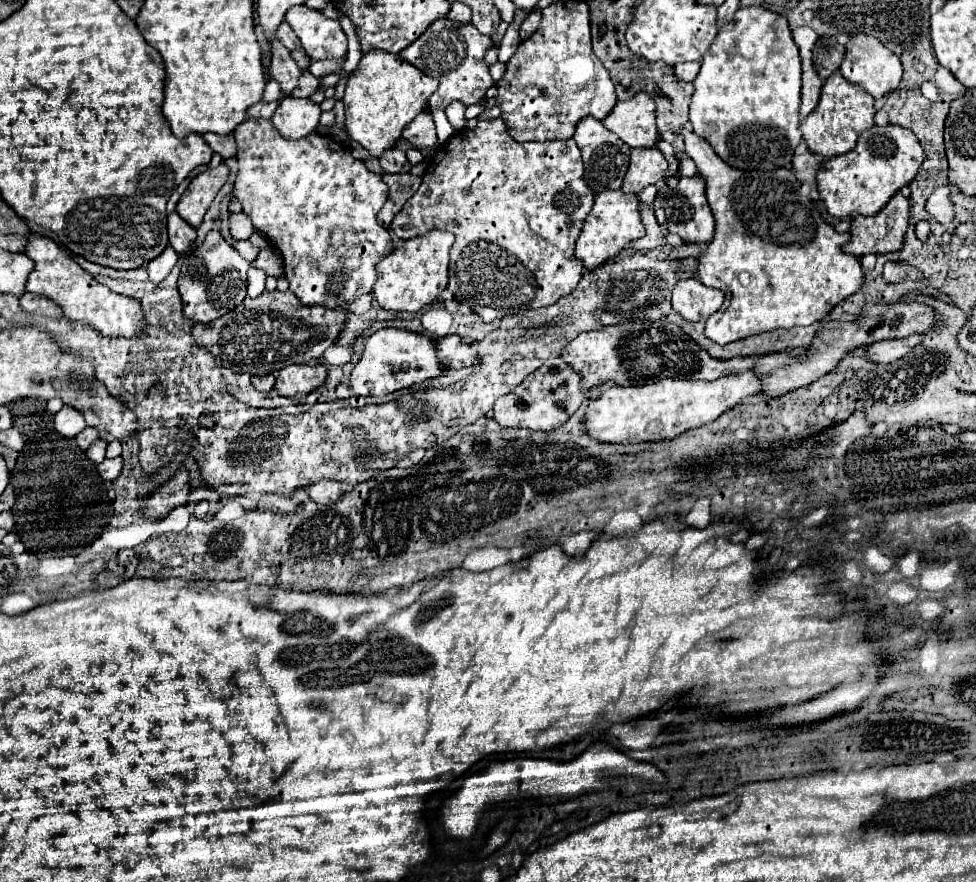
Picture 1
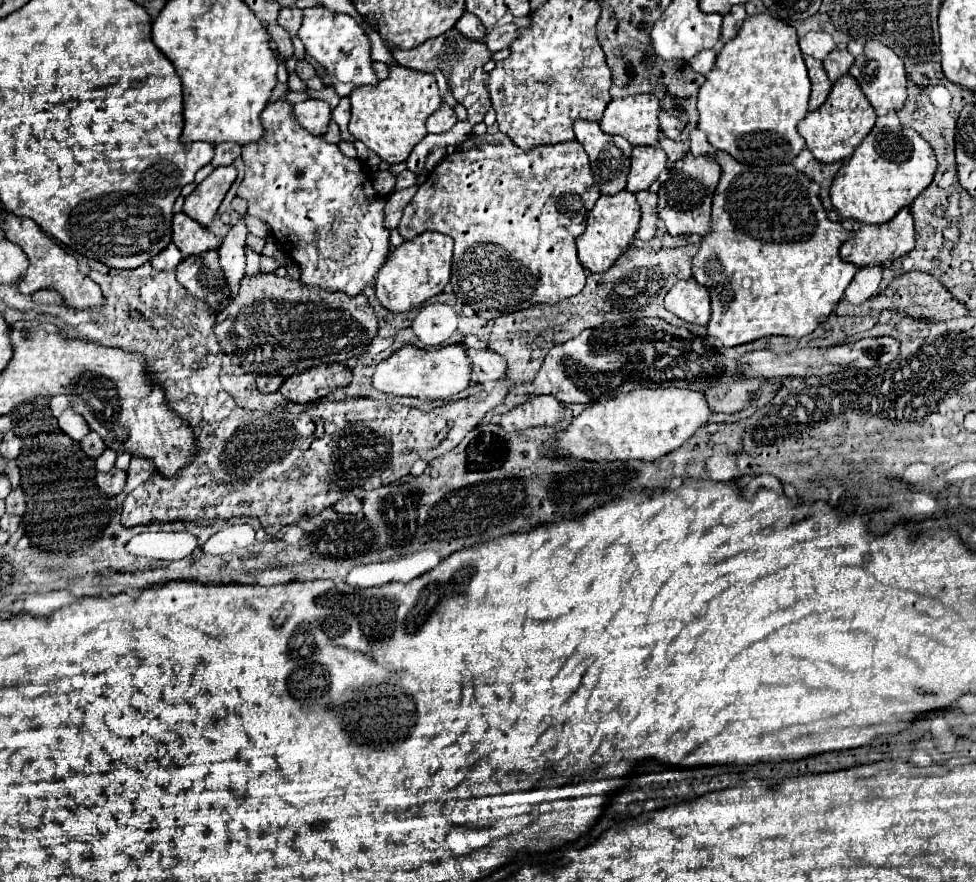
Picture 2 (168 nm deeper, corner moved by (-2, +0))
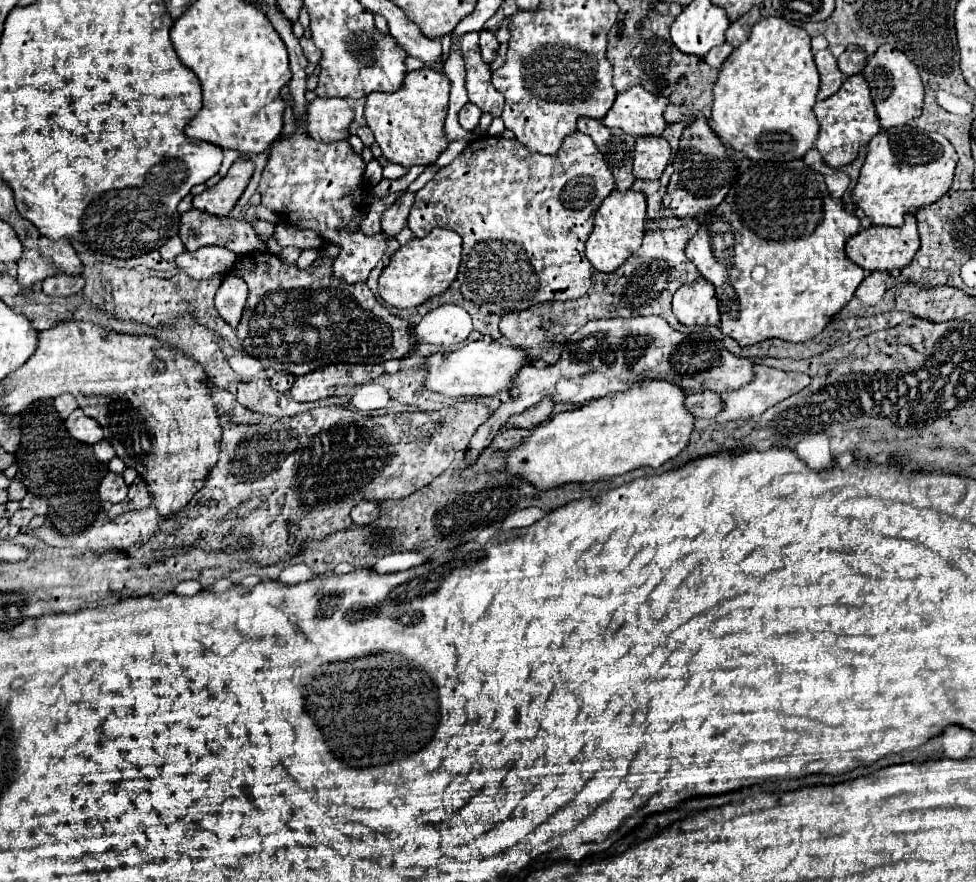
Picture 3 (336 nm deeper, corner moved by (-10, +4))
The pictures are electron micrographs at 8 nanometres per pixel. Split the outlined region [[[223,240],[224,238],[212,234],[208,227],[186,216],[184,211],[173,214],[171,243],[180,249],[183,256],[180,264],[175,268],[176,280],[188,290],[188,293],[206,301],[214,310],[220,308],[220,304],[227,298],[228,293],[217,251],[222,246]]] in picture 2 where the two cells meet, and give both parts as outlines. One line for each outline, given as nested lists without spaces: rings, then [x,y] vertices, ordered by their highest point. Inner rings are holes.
[[[184,211],[173,214],[171,243],[180,249],[183,257],[217,251],[223,240],[212,234],[208,227],[186,216]]]
[[[218,251],[183,257],[175,268],[175,276],[188,293],[206,301],[214,310],[218,310],[223,299],[227,298],[228,289]]]

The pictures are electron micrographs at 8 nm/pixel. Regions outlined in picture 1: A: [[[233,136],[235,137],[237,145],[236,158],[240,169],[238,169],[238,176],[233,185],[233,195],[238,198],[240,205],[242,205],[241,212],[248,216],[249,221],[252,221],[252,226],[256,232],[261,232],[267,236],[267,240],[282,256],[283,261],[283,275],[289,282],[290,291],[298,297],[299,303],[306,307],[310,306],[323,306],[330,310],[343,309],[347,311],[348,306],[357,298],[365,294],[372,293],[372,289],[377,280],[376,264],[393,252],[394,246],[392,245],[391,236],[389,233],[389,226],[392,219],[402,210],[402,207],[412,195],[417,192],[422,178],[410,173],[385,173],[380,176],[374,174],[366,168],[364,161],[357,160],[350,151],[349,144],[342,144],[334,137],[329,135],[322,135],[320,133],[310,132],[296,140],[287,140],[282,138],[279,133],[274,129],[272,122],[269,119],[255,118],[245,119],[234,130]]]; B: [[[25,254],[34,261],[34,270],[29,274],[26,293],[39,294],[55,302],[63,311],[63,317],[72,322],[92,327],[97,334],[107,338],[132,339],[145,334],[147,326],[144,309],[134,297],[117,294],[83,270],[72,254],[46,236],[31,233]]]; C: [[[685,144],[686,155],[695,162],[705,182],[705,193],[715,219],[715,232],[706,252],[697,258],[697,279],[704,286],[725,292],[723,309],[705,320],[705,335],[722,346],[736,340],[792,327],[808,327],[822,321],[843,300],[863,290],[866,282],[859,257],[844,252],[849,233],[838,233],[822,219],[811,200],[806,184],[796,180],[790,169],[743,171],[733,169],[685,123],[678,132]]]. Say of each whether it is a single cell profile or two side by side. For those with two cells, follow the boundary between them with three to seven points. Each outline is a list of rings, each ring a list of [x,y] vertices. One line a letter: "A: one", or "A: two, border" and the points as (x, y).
A: two, border (381, 176), (387, 185), (388, 195), (377, 211), (376, 220), (380, 225), (388, 229)
B: one
C: one

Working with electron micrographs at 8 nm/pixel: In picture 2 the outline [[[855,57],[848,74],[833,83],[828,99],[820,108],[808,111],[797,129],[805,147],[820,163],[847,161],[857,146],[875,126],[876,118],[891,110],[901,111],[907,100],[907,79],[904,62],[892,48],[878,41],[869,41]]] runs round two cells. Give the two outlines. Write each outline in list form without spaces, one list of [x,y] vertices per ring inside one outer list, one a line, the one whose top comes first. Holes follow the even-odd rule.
[[[869,41],[863,46],[863,52],[855,57],[849,74],[858,82],[868,103],[874,108],[877,117],[885,116],[891,110],[901,111],[907,100],[907,79],[904,62],[892,48],[878,41]]]
[[[848,73],[833,83],[826,102],[820,108],[808,111],[806,117],[799,122],[797,129],[800,136],[804,138],[805,147],[815,160],[820,163],[845,162],[852,157],[857,146],[875,127],[876,118],[874,108],[868,103],[860,85]]]

